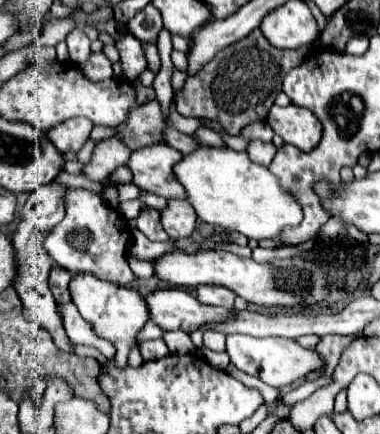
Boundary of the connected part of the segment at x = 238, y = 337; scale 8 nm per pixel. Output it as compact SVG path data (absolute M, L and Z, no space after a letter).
M232 334L232 338L226 338L226 352L230 356L230 362L238 370L256 376L274 388L290 386L292 382L302 380L312 372L324 370L324 360L316 350L302 348L296 340L290 338L254 338L244 334Z

